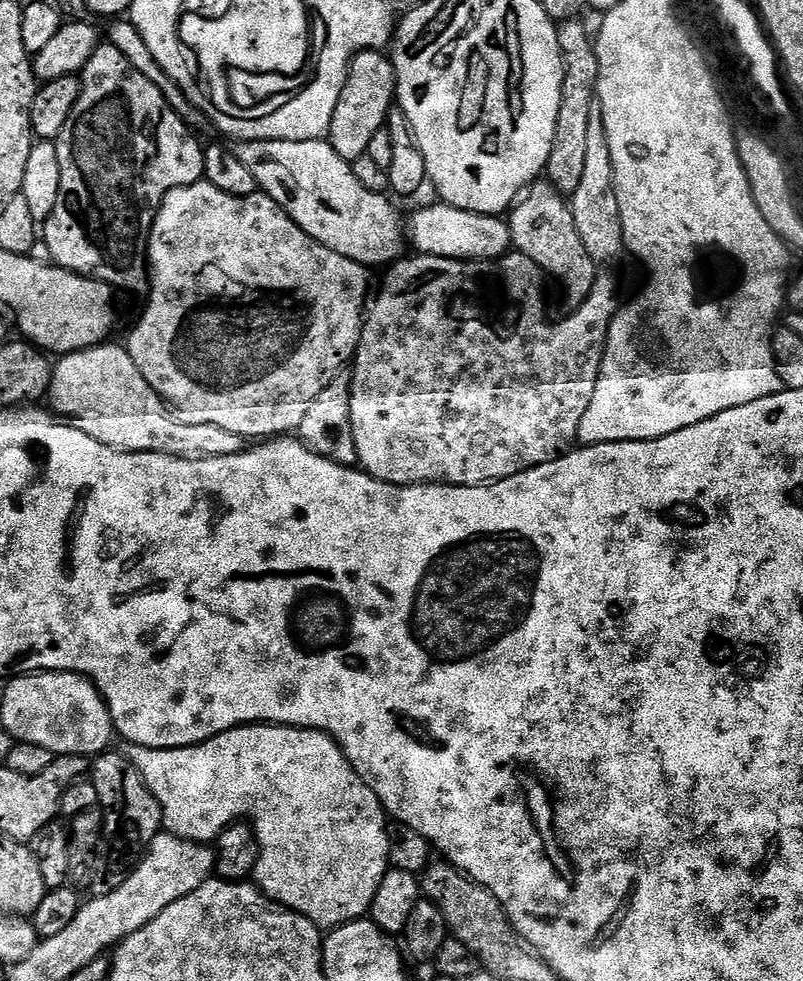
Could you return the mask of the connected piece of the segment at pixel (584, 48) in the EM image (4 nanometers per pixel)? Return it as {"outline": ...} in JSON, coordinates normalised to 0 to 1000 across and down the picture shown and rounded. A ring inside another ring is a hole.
{"outline":[[[707,18],[694,28],[695,47],[702,60],[702,83],[700,84],[700,108],[695,112],[692,136],[685,149],[685,161],[680,172],[681,187],[689,188],[699,198],[715,197],[725,181],[725,169],[730,157],[730,128],[732,116],[740,110],[740,91],[745,59],[738,38],[717,21]]]}

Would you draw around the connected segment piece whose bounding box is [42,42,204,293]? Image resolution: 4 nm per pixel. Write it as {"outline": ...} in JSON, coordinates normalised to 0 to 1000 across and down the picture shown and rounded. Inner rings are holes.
{"outline":[[[130,43],[123,46],[111,58],[108,65],[102,70],[102,81],[100,82],[100,98],[90,110],[90,115],[85,117],[85,123],[75,138],[70,140],[67,146],[72,157],[72,169],[75,170],[75,180],[72,181],[72,206],[67,206],[67,214],[62,214],[59,224],[52,228],[52,249],[60,252],[64,268],[73,269],[88,277],[96,277],[100,281],[112,281],[138,290],[146,295],[156,294],[159,298],[178,299],[187,290],[187,277],[182,272],[181,262],[177,260],[177,250],[182,245],[182,234],[189,230],[189,221],[199,210],[205,197],[213,192],[223,192],[232,188],[243,188],[254,177],[254,152],[250,144],[244,144],[240,131],[235,130],[232,124],[223,119],[207,104],[197,88],[187,84],[181,76],[174,75],[157,61],[157,56],[149,54],[142,46]]]}

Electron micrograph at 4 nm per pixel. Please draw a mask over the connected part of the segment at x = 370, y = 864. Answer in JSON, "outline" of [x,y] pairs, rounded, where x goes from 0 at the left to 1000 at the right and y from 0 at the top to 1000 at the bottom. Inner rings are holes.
{"outline":[[[306,738],[303,742],[293,742],[285,746],[271,748],[262,752],[254,758],[243,758],[235,762],[178,762],[171,758],[156,757],[152,770],[163,775],[167,782],[174,787],[179,800],[189,806],[189,812],[197,818],[204,835],[202,844],[213,852],[220,852],[224,856],[238,856],[243,860],[259,860],[268,857],[278,844],[285,844],[288,840],[303,837],[304,832],[314,832],[311,843],[319,852],[324,863],[321,879],[316,890],[316,900],[333,916],[370,930],[372,934],[381,935],[391,940],[400,948],[425,946],[437,938],[446,938],[460,933],[462,920],[476,902],[477,893],[486,886],[483,880],[483,850],[486,836],[481,831],[472,813],[462,807],[451,797],[451,793],[436,781],[436,777],[428,772],[428,767],[418,759],[417,754],[403,746],[392,746],[390,742],[356,742],[351,738]]]}

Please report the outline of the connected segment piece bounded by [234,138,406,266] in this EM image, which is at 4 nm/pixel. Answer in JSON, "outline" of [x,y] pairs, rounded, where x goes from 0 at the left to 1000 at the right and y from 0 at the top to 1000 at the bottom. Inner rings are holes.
{"outline":[[[324,141],[329,143],[304,143],[300,142],[299,148],[293,148],[291,154],[296,161],[301,161],[301,166],[306,169],[306,173],[311,173],[311,177],[316,177],[323,195],[328,199],[334,200],[347,212],[354,213],[354,217],[361,221],[367,228],[380,236],[384,242],[394,246],[395,249],[406,251],[411,255],[416,255],[421,259],[430,261],[432,265],[441,265],[447,269],[455,271],[465,271],[463,269],[483,269],[487,270],[489,266],[499,260],[498,248],[502,250],[506,245],[506,228],[498,220],[493,217],[493,212],[477,200],[473,196],[462,196],[446,180],[438,176],[440,168],[432,163],[427,163],[425,159],[413,152],[412,146],[407,142],[400,141],[396,143],[341,143],[337,141]]]}

